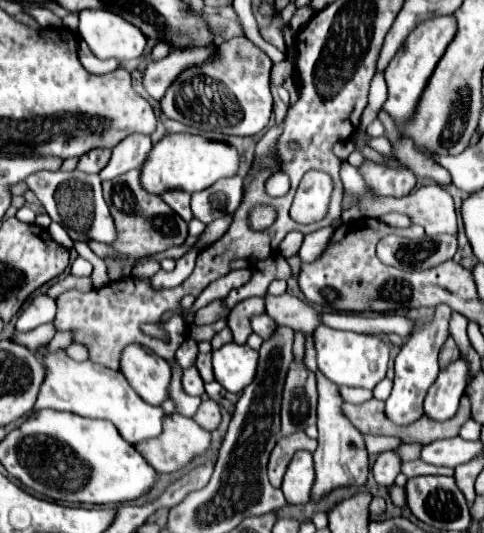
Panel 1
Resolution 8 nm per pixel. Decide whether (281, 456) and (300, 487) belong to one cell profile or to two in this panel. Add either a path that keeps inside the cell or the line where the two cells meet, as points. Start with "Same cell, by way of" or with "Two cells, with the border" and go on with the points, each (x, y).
Two cells, with the border (281, 488), (283, 476), (285, 475), (287, 466), (290, 464), (292, 457), (298, 451), (301, 450), (309, 451), (313, 454)

